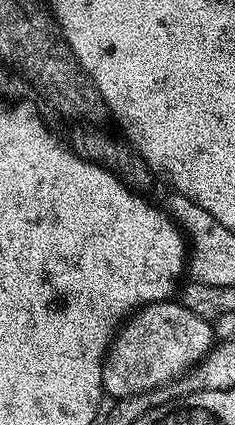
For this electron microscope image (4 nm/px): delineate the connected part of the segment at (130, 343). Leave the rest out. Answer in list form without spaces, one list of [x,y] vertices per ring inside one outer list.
[[[179,300],[153,302],[117,334],[106,358],[105,394],[112,399],[149,395],[196,369],[213,349],[213,322],[194,315]]]

